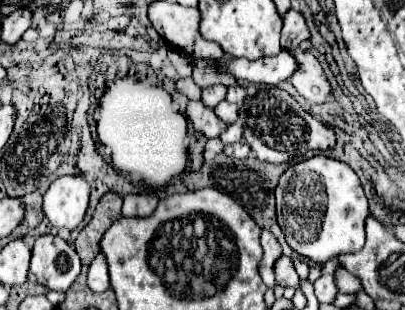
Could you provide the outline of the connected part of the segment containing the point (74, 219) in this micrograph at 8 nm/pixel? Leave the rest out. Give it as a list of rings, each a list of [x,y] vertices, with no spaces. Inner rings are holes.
[[[59,177],[43,197],[43,211],[57,229],[77,229],[89,207],[89,183],[83,177]]]

